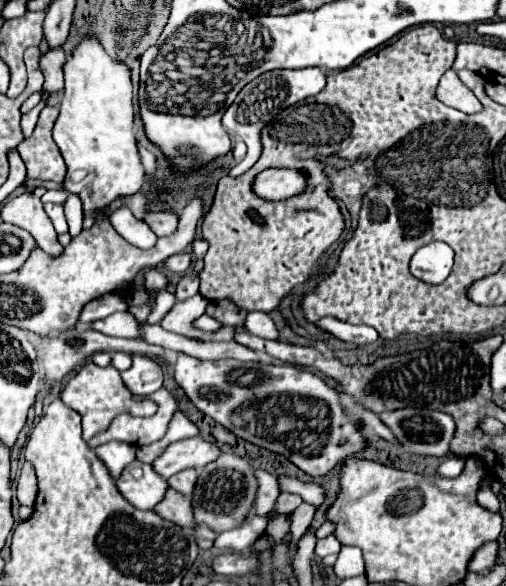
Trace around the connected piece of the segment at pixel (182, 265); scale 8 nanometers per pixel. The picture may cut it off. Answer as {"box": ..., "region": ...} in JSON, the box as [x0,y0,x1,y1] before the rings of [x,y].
{"box":[163,253,191,273],"region":[[[179,253],[175,257],[169,257],[167,261],[163,261],[163,271],[167,273],[183,273],[187,267],[191,265],[191,255],[187,253]]]}

